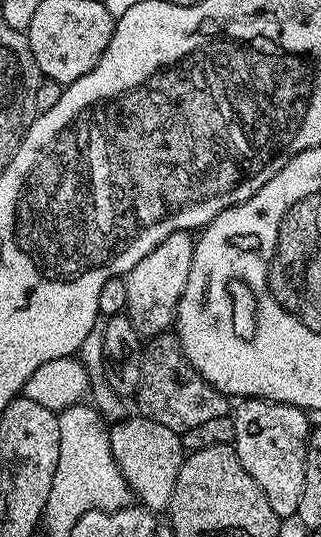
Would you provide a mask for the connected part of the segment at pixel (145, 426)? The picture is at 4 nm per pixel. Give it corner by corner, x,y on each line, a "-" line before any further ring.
141,416
113,423
109,427
108,437
116,465
137,499
153,512
169,509
178,471
181,470
186,455
183,437
168,426

